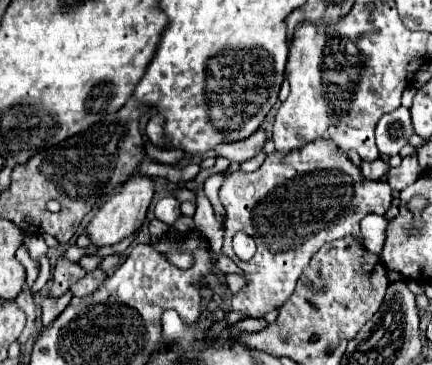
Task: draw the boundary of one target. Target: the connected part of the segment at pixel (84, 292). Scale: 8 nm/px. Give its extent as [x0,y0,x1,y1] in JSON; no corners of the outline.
[69,269,107,297]

